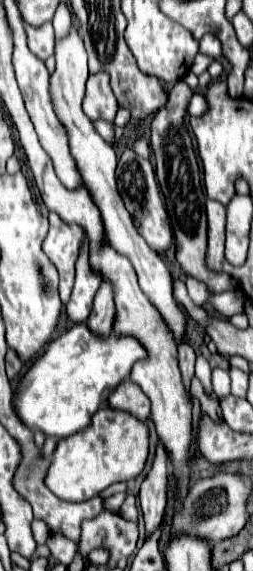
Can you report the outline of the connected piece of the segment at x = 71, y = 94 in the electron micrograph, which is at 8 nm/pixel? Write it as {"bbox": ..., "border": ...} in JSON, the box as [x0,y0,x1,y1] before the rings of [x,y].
{"bbox":[51,25,187,343],"border":[[[71,25],[69,33],[65,37],[55,41],[55,59],[57,59],[57,69],[51,75],[53,103],[55,103],[59,119],[67,127],[69,147],[71,147],[71,155],[73,155],[73,159],[77,163],[77,169],[79,169],[85,185],[89,187],[89,193],[93,195],[93,201],[99,207],[101,217],[105,221],[107,235],[109,235],[109,245],[117,253],[125,255],[131,261],[131,265],[133,265],[133,269],[135,269],[135,273],[139,277],[141,289],[151,299],[151,303],[161,311],[161,315],[165,317],[165,323],[171,327],[171,331],[173,331],[173,335],[175,335],[175,339],[179,343],[183,339],[183,333],[185,333],[187,315],[183,313],[183,309],[173,299],[171,273],[165,267],[165,263],[161,261],[161,257],[151,247],[147,247],[143,237],[139,237],[139,231],[135,229],[131,213],[123,207],[123,199],[121,199],[119,189],[117,189],[117,181],[115,181],[117,155],[115,155],[115,149],[107,141],[103,141],[99,137],[99,133],[93,129],[91,121],[87,119],[87,115],[81,109],[81,101],[83,101],[83,95],[85,95],[85,81],[87,81],[89,73],[87,73],[87,51],[83,47],[83,39],[81,39],[75,25]]]}

